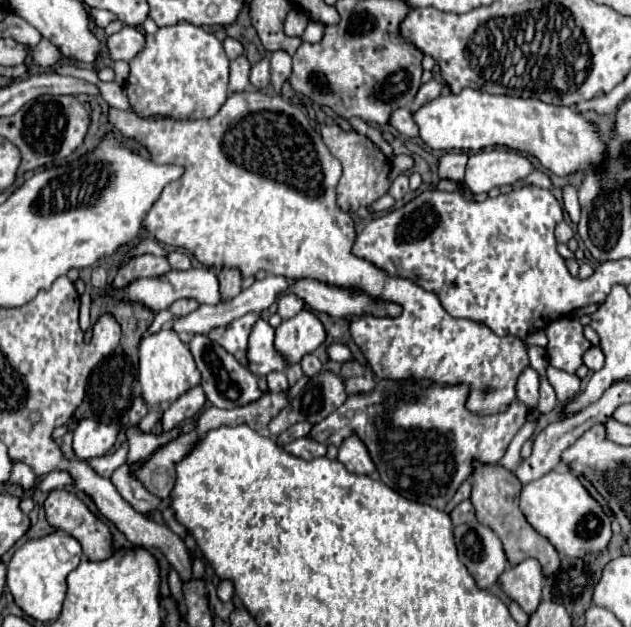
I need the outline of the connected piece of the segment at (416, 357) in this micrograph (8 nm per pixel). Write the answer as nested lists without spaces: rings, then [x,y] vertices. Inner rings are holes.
[[[242,91],[230,93],[222,109],[210,119],[148,121],[118,109],[110,109],[108,119],[124,137],[146,145],[152,161],[176,163],[186,169],[178,181],[164,187],[160,199],[144,219],[144,227],[154,239],[192,253],[208,269],[220,271],[228,267],[240,271],[242,277],[252,277],[258,269],[264,269],[270,275],[316,279],[332,287],[356,289],[372,299],[396,303],[402,307],[398,317],[354,315],[348,319],[350,335],[378,379],[430,379],[440,385],[466,383],[470,385],[466,409],[480,415],[502,413],[516,399],[518,377],[530,365],[526,343],[520,337],[498,337],[484,323],[450,317],[436,293],[422,289],[410,279],[392,277],[370,261],[352,255],[356,229],[352,217],[336,207],[334,157],[300,107],[284,101],[280,95],[270,97],[262,91]]]

